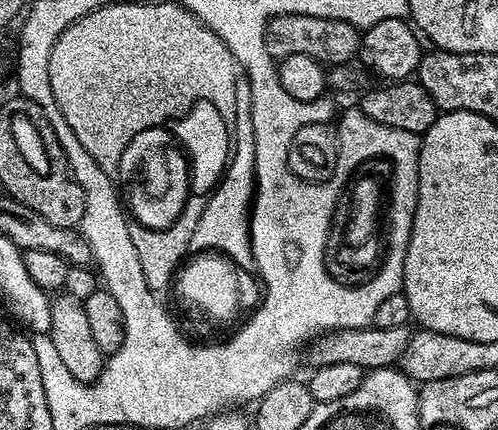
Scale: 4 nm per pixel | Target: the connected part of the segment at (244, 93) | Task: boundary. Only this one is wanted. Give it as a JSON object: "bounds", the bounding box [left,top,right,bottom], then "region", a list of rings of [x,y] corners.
{"bounds":[190,76,258,269],"region":[[[245,76],[236,80],[236,112],[233,153],[229,157],[225,173],[212,193],[205,199],[206,207],[198,214],[199,224],[192,234],[190,250],[218,251],[231,257],[240,268],[255,269],[254,253],[250,243],[250,211],[256,193],[256,167],[258,149],[252,128],[252,92]]]}

